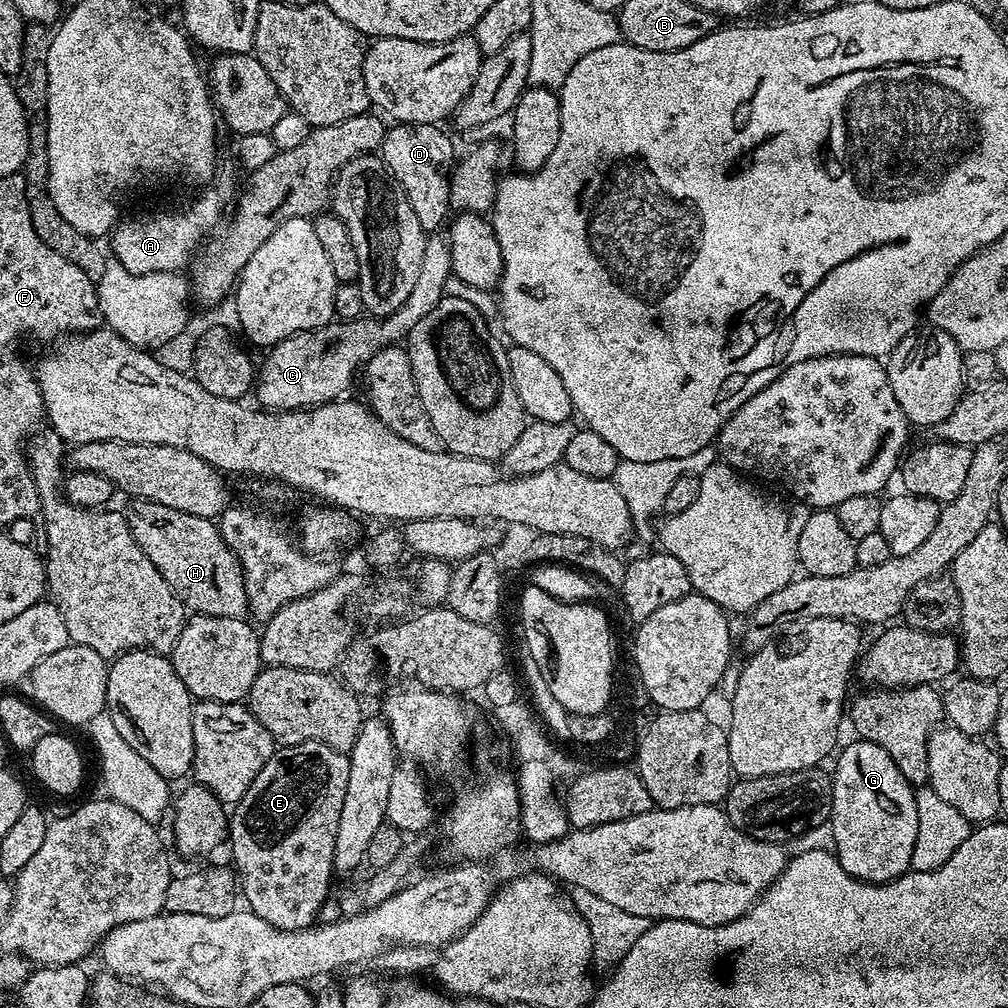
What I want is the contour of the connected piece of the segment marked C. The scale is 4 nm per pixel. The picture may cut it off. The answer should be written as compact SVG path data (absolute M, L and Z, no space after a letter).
M432 234L424 241L422 270L418 270L418 282L410 290L410 298L394 310L394 314L368 320L348 320L345 324L333 322L319 329L320 344L315 335L297 334L285 340L275 341L272 353L264 360L264 369L258 372L260 400L268 410L308 410L318 404L331 404L343 397L352 384L356 371L363 369L368 359L383 348L391 348L407 341L410 330L418 321L426 318L434 306L445 296L448 278L452 276L452 263L447 239Z

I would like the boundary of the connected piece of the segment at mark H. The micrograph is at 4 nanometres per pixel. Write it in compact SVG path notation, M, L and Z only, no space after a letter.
M133 499L131 503L126 508L126 515L134 534L134 542L142 546L142 554L154 562L158 574L166 578L189 613L237 618L249 615L248 595L240 560L232 553L232 547L224 541L219 527L209 517L170 510L170 506L149 500Z

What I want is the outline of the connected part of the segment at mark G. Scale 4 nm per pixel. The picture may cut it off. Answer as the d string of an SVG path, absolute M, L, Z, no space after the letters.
M859 738L853 739L853 741L853 744L848 744L844 749L842 749L843 747L839 749L839 752L841 752L840 757L836 760L836 769L831 769L830 772L832 778L832 814L830 821L834 830L834 855L840 859L840 865L842 870L846 870L846 874L864 880L868 884L885 884L891 880L897 880L912 867L914 841L918 838L918 806L916 805L914 785L906 778L902 778L902 770L898 770L898 766L894 766L894 758L890 758L890 754L886 754L886 750L882 750L882 746Z

